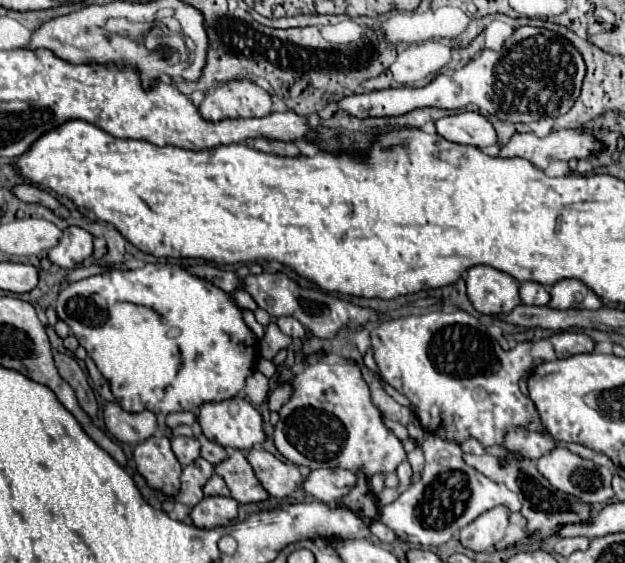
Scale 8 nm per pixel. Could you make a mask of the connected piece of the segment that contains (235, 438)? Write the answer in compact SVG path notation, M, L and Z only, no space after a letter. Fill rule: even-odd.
M230 398L224 402L212 402L204 404L198 412L198 422L202 426L202 432L206 438L212 442L224 446L224 448L234 448L234 450L252 450L258 448L264 440L266 434L262 430L262 416L260 412L244 398Z

